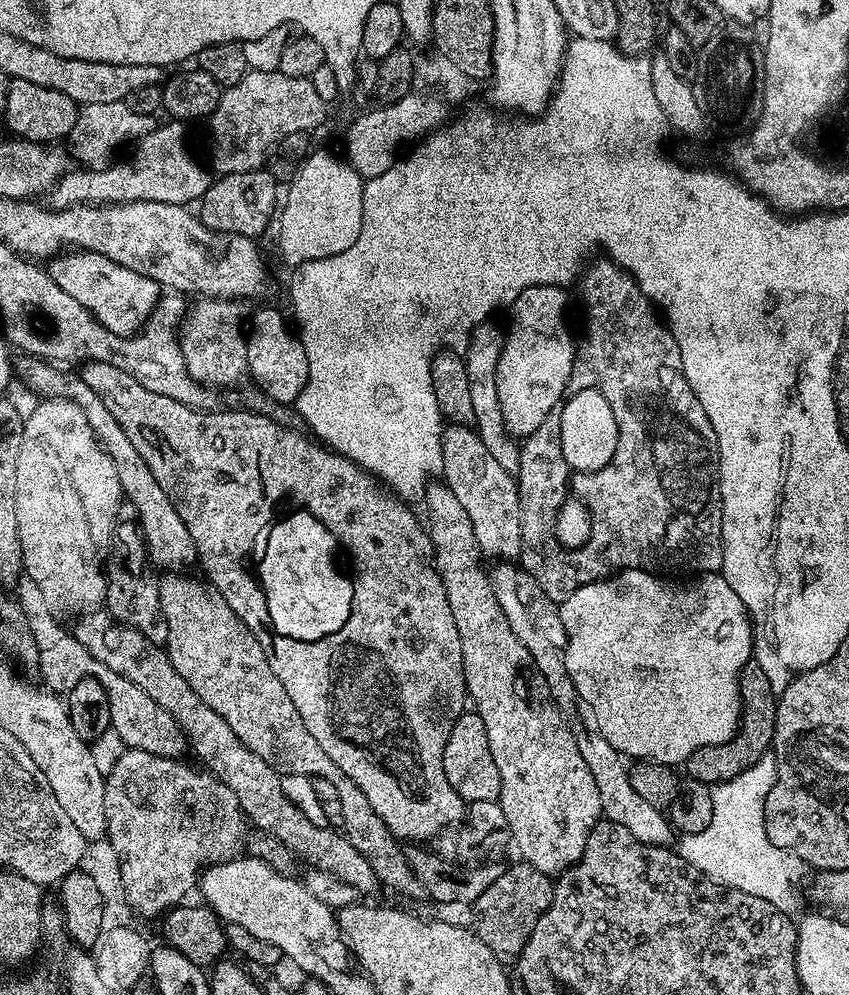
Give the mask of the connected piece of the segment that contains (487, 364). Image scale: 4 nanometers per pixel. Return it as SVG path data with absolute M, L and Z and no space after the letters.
M496 322L479 324L472 332L472 341L462 354L466 366L466 378L470 378L470 399L474 406L474 418L476 419L474 430L482 438L486 450L494 457L494 462L502 466L511 474L519 473L521 445L513 437L506 434L504 419L502 418L502 406L500 405L500 391L496 375L498 374L498 362L502 358L504 349L505 329L496 325Z

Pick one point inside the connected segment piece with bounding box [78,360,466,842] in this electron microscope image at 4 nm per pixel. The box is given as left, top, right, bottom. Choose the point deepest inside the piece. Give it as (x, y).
(337, 581)

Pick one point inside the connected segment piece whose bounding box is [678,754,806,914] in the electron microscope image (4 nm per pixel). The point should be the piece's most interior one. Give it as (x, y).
(734, 850)

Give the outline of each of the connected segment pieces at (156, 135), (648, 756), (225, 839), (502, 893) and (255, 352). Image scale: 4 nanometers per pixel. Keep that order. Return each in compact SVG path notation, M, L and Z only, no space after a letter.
M180 120L157 125L153 131L139 139L129 160L115 161L95 170L69 170L52 185L47 193L51 207L74 208L78 204L128 204L130 201L164 202L168 205L191 205L203 199L212 176L190 154L186 146L185 123Z
M627 568L625 572L618 572L606 580L595 580L592 584L574 590L574 594L567 596L559 605L559 610L566 636L566 670L586 706L590 706L594 718L598 718L598 730L604 735L606 742L610 742L610 746L614 746L628 758L680 766L690 758L690 754L694 754L694 750L724 744L731 736L736 735L736 730L740 727L740 672L754 656L754 629L742 598L734 594L730 582L726 582L723 574L700 574L695 578L685 579L688 580L685 584L675 584L672 580L675 579L643 572L637 568Z
M134 748L122 753L116 765L106 773L106 838L118 856L125 902L137 917L160 918L169 908L183 905L184 895L197 887L205 866L235 860L245 847L246 817L238 806L238 798L215 776L204 770L195 772L184 762Z
M523 862L508 864L504 873L497 878L482 894L471 904L472 912L471 931L476 937L502 962L515 961L526 946L534 926L538 926L538 918L546 914L552 901L553 877L546 875L542 870Z
M264 308L261 312L251 313L248 341L248 376L256 383L255 387L276 404L295 405L298 394L308 381L306 350L299 335L284 321L284 316L276 308Z

